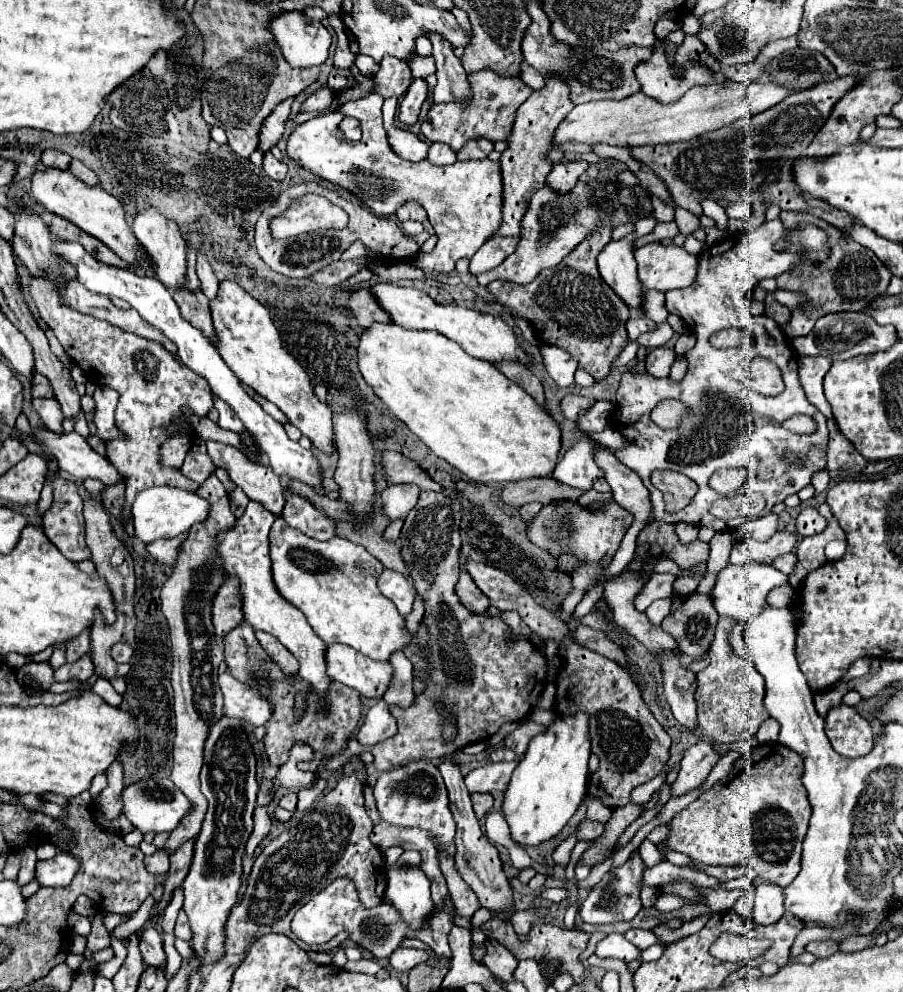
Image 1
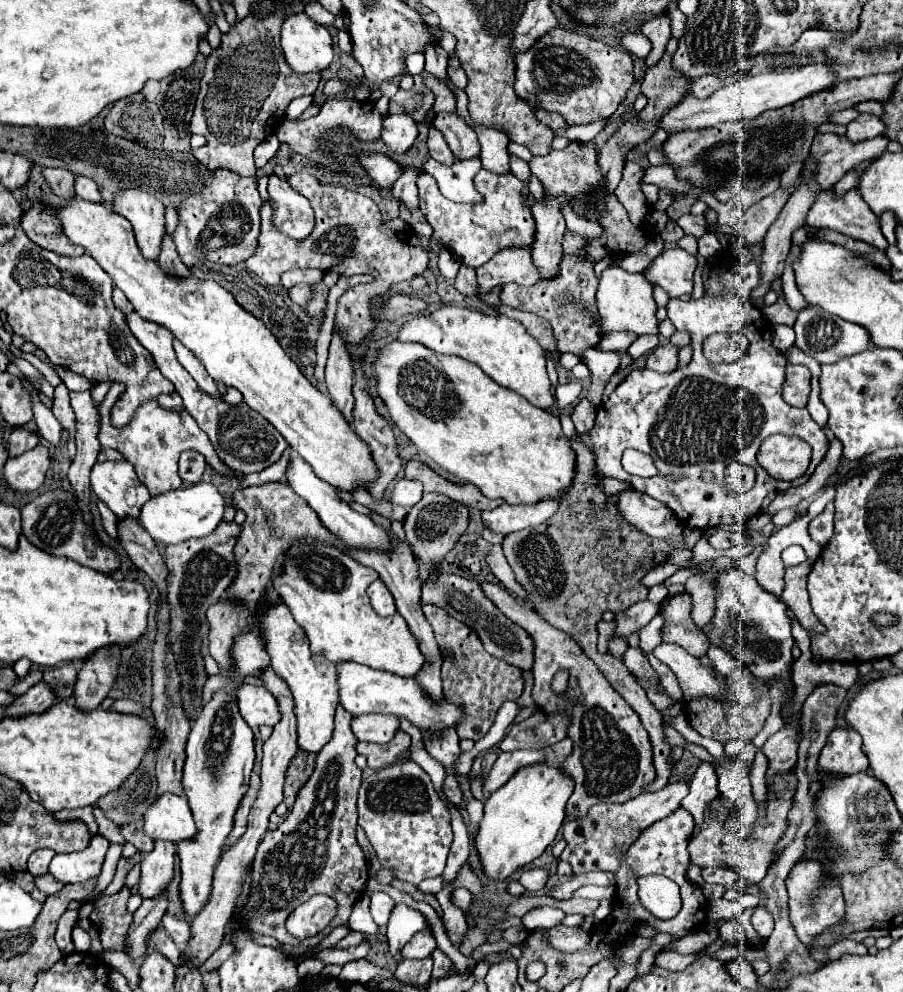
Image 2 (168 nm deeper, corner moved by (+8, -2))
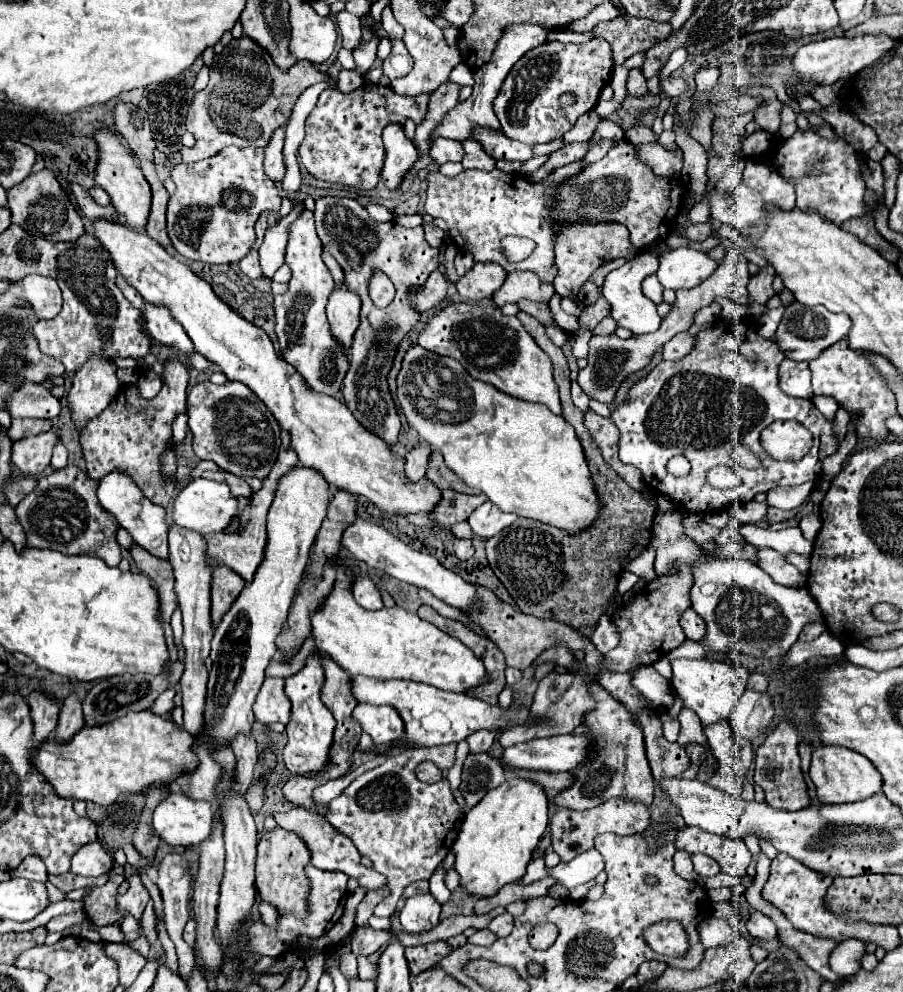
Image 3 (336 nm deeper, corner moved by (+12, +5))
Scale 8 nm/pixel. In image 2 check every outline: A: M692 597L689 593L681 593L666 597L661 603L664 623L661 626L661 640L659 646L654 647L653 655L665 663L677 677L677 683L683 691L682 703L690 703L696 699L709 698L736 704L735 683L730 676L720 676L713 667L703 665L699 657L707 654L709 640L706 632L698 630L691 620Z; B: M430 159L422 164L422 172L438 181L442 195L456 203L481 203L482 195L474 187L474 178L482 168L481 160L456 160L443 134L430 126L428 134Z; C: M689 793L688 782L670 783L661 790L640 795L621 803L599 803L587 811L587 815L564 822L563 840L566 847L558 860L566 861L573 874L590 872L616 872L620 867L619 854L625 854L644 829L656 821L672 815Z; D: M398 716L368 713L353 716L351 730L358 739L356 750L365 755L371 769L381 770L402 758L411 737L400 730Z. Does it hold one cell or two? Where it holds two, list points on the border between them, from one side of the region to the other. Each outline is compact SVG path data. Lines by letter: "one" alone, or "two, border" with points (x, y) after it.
A: two, border (662, 642), (678, 644), (698, 658)
B: two, border (431, 158), (443, 164), (456, 162)
C: one
D: two, border (400, 730), (385, 743), (358, 742)

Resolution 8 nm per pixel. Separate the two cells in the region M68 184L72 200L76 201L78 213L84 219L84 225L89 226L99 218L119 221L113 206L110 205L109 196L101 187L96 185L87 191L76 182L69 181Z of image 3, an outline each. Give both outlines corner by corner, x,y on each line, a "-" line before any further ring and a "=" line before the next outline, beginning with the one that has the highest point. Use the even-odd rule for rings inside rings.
69,181
69,190
71,190
72,200
76,201
78,213
84,219
84,225
89,226
94,220
105,218
109,220
119,221
118,215
114,212
113,206
101,207
93,201
87,190
76,182
=
98,185
93,186
93,188
90,188
88,190
89,195
91,198
93,198
93,201
96,201
96,204
101,207
108,207
110,206
110,199
107,193
105,193
105,190
102,190
101,187

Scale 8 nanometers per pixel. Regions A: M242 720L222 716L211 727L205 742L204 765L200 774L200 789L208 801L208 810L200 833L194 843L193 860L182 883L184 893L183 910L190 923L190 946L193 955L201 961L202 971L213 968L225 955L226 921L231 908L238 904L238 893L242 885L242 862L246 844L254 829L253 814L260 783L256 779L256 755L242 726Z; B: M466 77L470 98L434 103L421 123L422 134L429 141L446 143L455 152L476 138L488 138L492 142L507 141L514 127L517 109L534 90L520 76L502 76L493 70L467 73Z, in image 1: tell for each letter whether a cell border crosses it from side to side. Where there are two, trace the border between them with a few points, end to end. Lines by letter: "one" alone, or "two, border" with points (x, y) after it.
A: one
B: one

